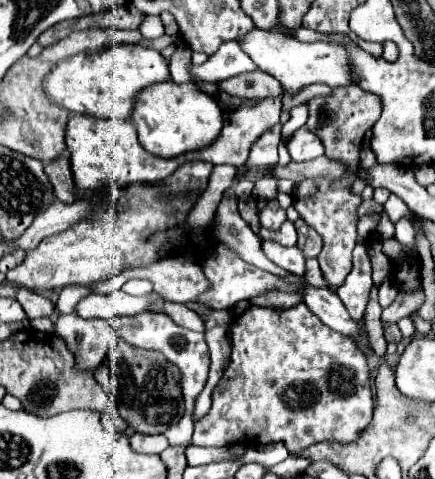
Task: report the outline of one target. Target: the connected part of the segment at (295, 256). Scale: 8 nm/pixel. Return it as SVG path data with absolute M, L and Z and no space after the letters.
M262 242L262 252L266 254L268 260L272 260L276 266L284 268L286 272L292 274L304 274L304 256L302 252L294 248L284 248L278 242Z

